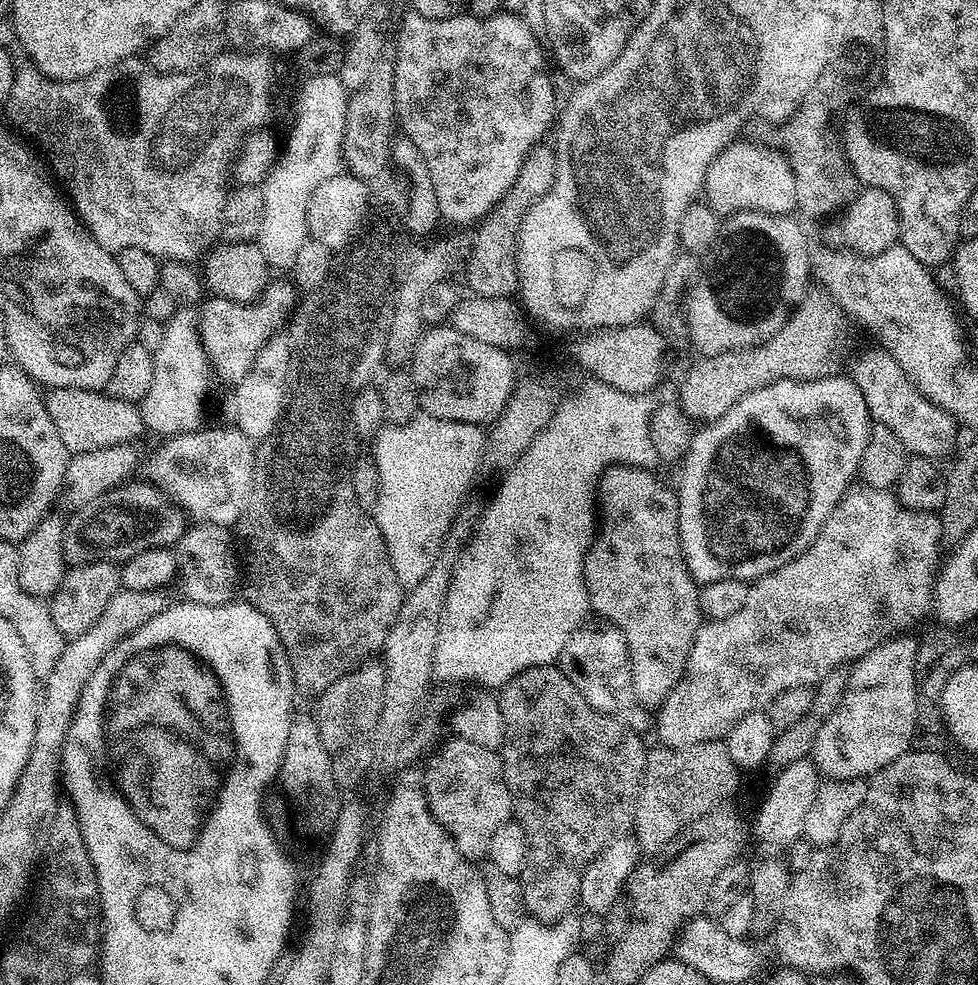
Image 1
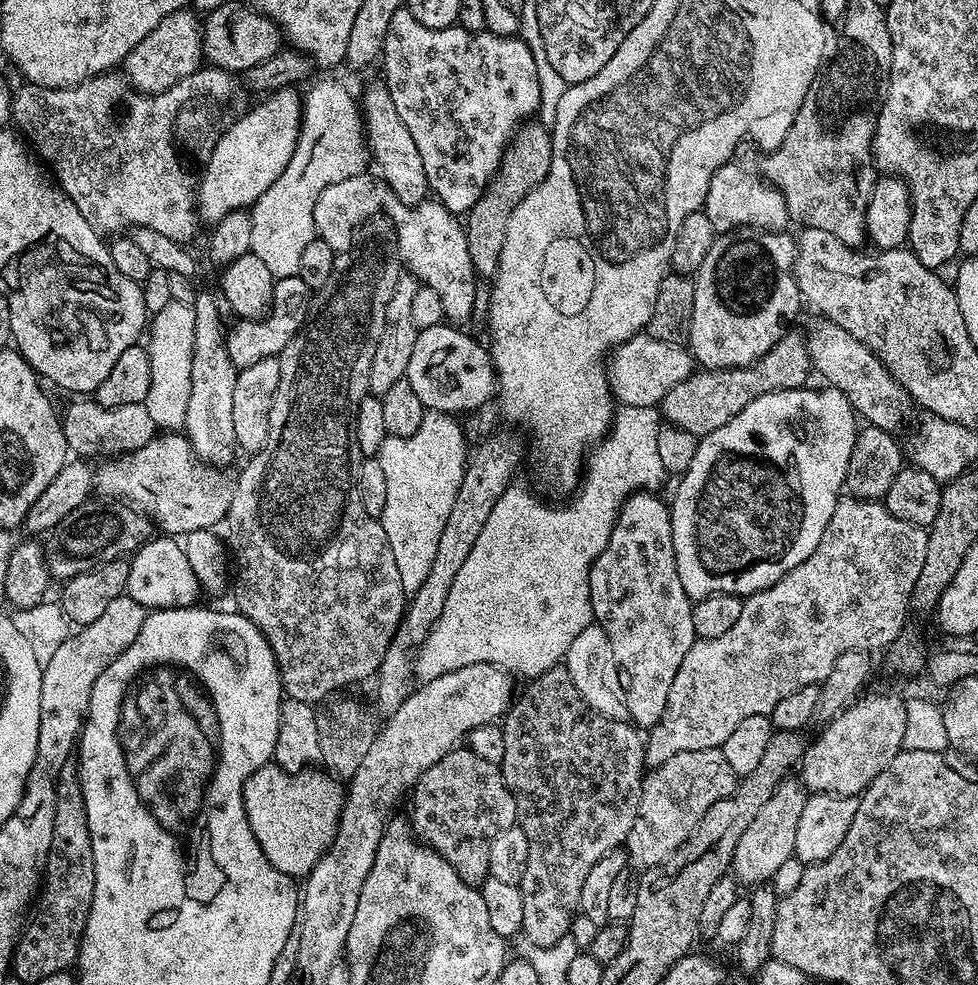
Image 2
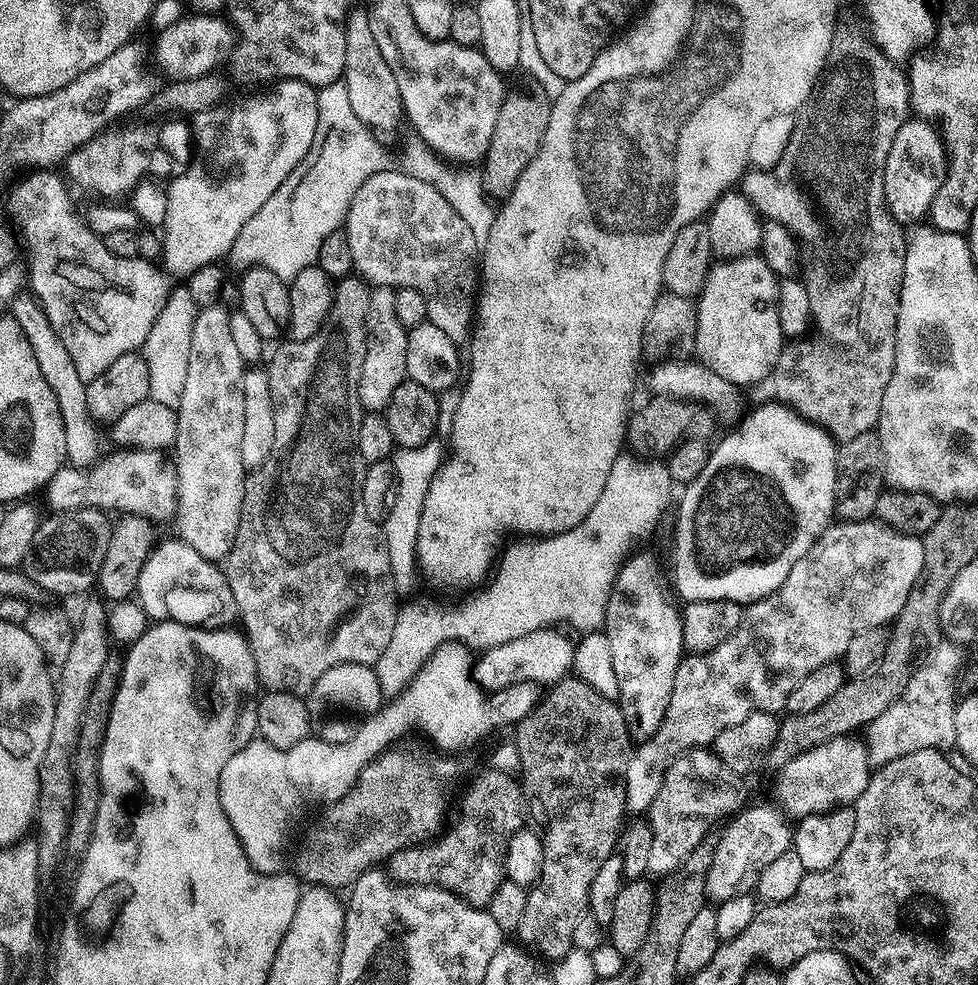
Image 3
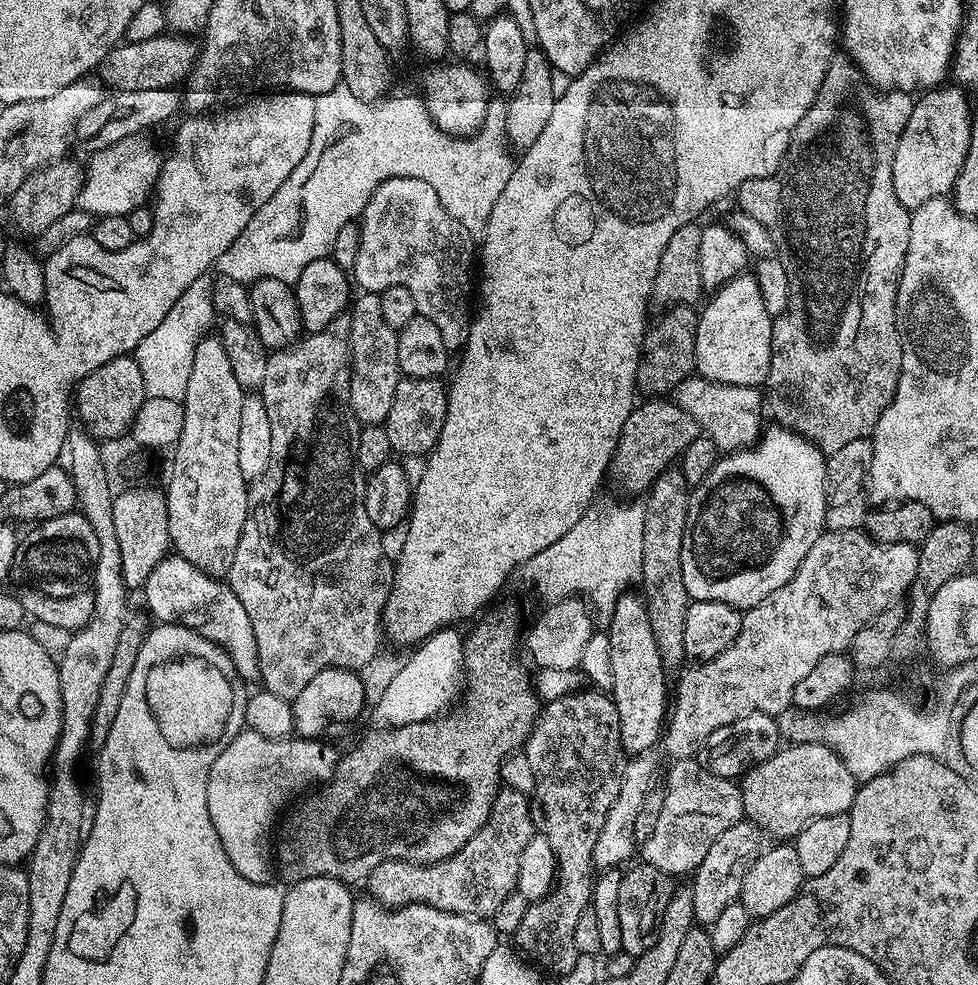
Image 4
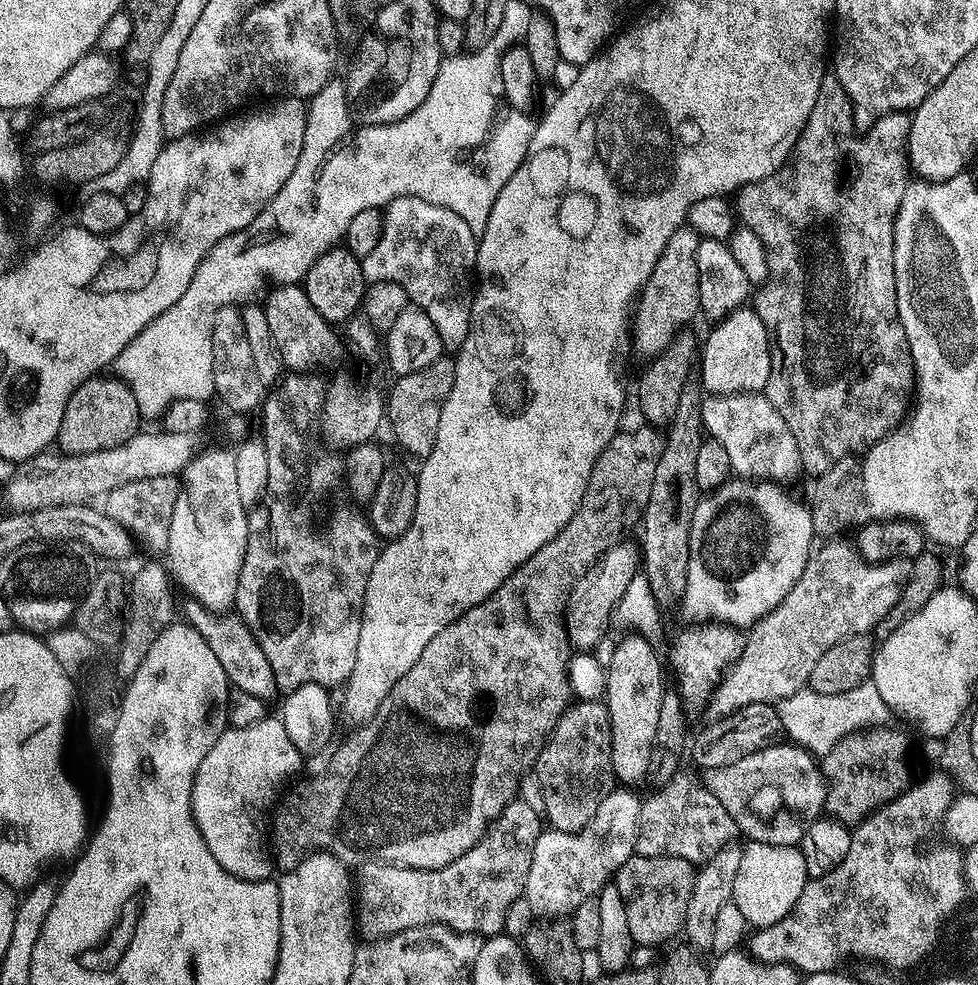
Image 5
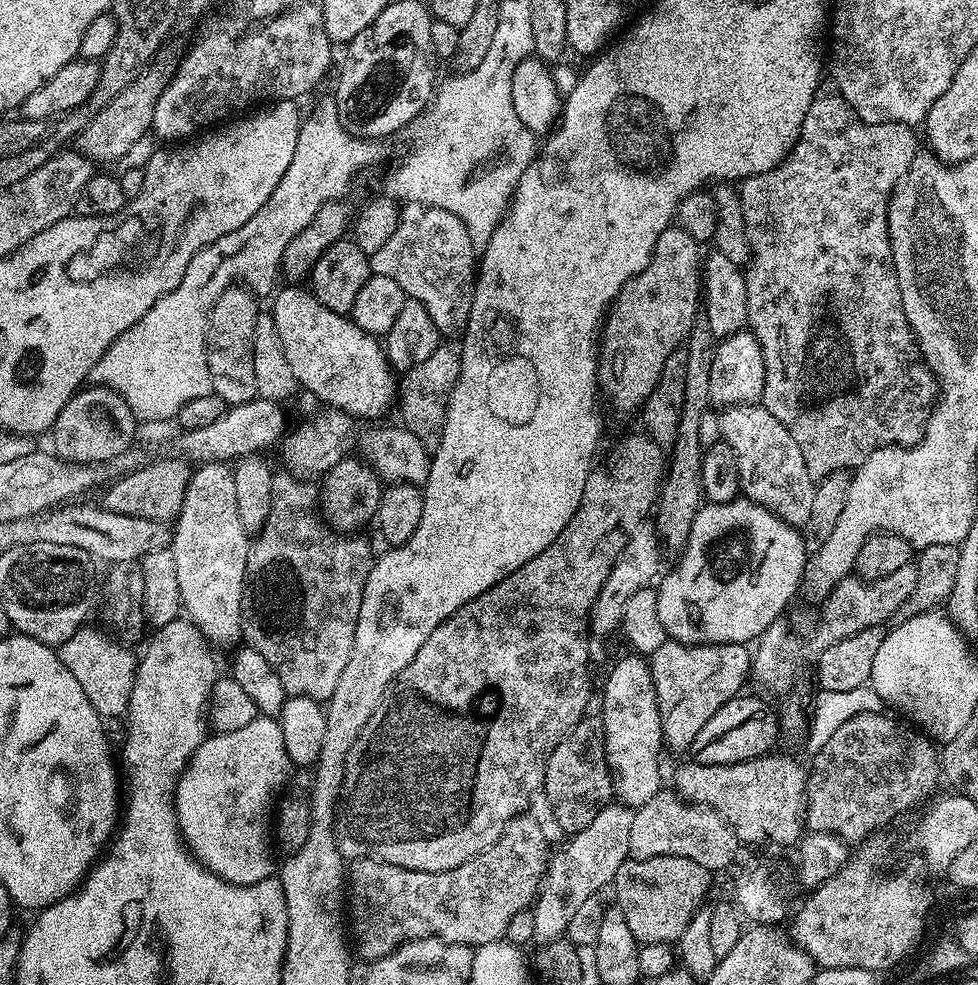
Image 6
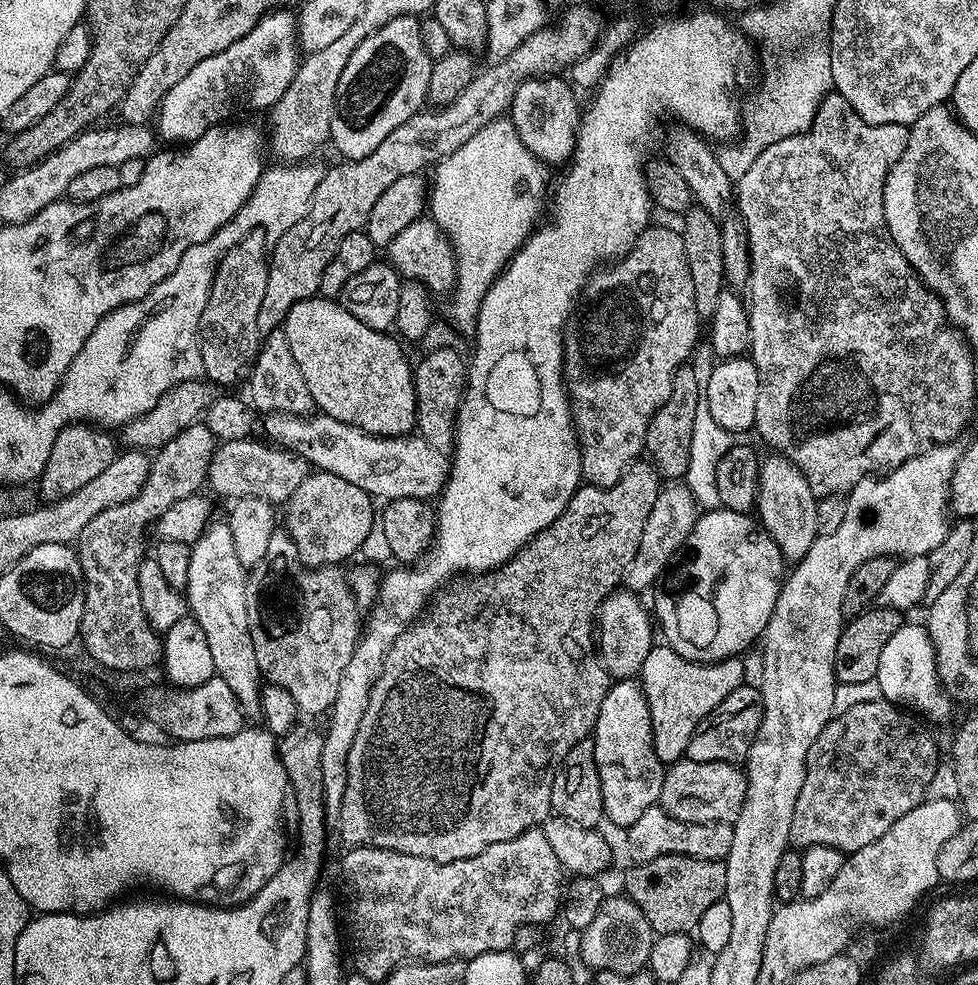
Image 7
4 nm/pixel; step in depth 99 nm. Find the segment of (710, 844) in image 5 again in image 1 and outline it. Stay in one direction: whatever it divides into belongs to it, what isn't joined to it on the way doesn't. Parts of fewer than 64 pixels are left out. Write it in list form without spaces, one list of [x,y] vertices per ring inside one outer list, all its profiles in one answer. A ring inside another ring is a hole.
[[[723,740],[698,742],[681,748],[656,746],[648,752],[640,793],[636,799],[634,839],[645,853],[655,854],[668,847],[688,825],[712,811],[736,792],[741,769],[737,768]]]

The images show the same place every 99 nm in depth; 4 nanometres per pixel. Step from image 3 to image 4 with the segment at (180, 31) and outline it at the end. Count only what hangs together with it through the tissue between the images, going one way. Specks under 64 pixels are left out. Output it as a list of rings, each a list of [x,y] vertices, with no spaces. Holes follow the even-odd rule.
[[[165,34],[150,38],[150,42],[138,42],[137,44],[121,42],[112,48],[110,54],[106,54],[106,58],[100,63],[98,76],[101,77],[99,76],[99,79],[109,89],[116,92],[175,89],[179,85],[179,80],[180,83],[187,81],[196,64],[198,44],[197,41],[192,40],[195,39],[188,34]]]

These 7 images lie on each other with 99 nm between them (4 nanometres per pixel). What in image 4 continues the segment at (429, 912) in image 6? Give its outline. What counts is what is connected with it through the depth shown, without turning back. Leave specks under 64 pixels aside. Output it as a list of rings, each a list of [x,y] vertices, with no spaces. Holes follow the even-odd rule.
[[[507,786],[496,793],[488,821],[454,854],[433,864],[412,864],[408,860],[387,860],[369,874],[367,895],[386,908],[404,908],[408,904],[429,904],[438,910],[459,916],[490,918],[502,901],[516,891],[518,858],[526,842],[534,835],[532,805],[525,793]]]

